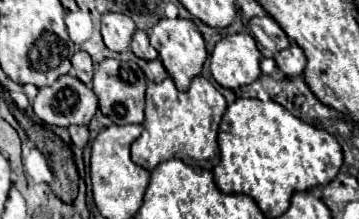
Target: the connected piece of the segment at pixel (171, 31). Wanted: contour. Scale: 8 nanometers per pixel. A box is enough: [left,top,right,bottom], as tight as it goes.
[150,18,208,92]

